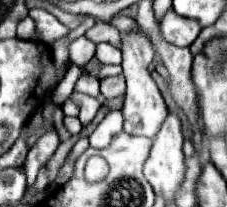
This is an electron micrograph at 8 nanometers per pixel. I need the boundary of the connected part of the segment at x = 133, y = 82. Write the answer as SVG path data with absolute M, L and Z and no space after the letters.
M139 28L129 30L129 32L123 32L121 38L123 38L123 44L121 44L123 64L121 66L123 66L123 74L127 78L127 94L125 94L125 104L121 108L121 112L125 116L123 128L125 128L127 134L153 138L159 132L161 124L165 122L165 118L169 114L167 112L167 106L163 102L163 96L161 96L157 84L153 82L149 70L147 70L147 66L153 62L155 52L153 52L153 46L151 46L149 38Z

